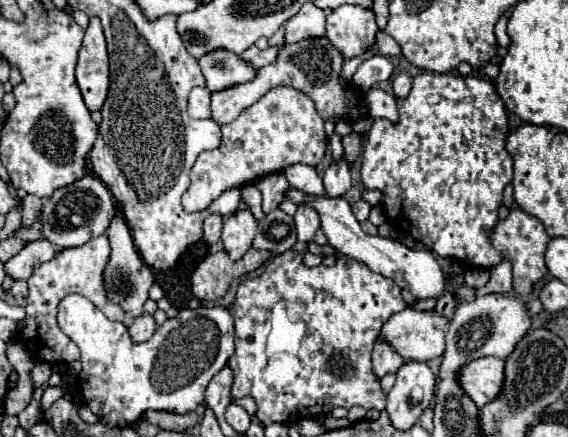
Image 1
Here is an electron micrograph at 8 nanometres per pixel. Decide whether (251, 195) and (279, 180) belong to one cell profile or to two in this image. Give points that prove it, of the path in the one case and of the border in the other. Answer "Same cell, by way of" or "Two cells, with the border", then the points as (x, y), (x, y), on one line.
Two cells, with the border (252, 183), (255, 187), (257, 187), (257, 189), (259, 189), (259, 191), (261, 191), (261, 195), (263, 196), (263, 211), (266, 214)

